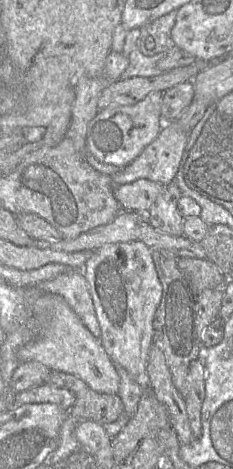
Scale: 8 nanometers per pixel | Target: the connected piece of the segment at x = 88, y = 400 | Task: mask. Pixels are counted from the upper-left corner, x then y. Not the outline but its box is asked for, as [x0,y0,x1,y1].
[44,371,124,425]

